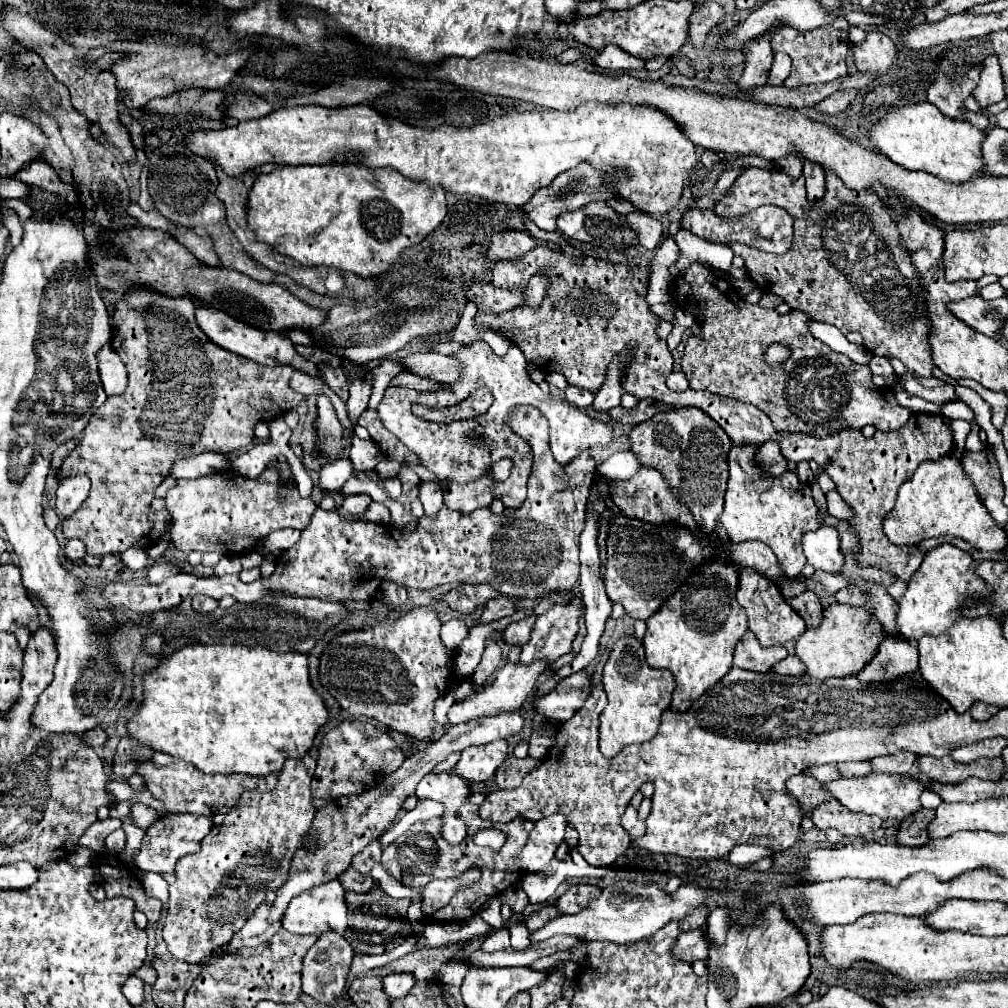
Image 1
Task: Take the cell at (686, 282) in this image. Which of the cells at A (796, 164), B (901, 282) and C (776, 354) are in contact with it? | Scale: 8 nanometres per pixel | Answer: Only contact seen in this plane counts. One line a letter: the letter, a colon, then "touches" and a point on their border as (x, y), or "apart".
A: apart
B: touches (802, 312)
C: touches (783, 362)

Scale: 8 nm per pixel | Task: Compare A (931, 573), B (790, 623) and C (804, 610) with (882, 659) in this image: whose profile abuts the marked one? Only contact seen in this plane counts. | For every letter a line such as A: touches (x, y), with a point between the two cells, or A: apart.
A: touches (907, 639)
B: apart
C: apart

